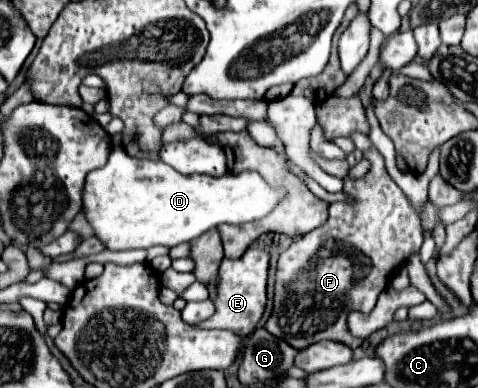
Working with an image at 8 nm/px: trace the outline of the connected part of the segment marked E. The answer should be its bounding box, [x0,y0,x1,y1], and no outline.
[194,247,270,337]

